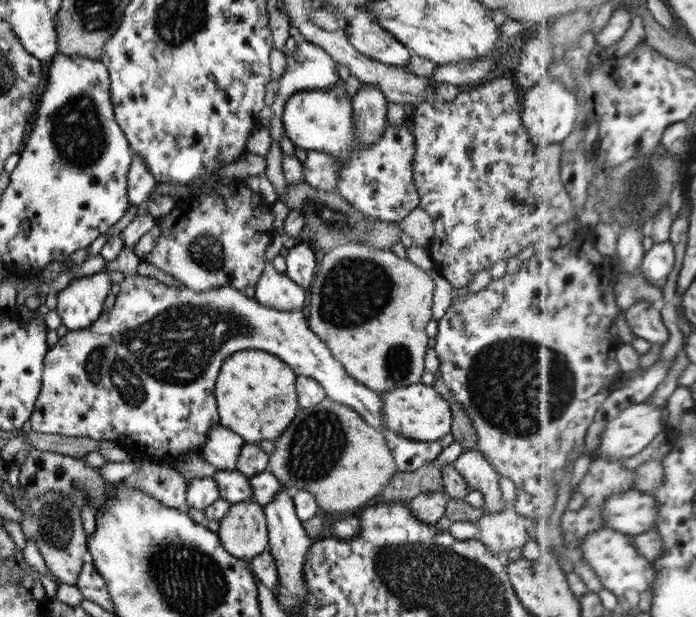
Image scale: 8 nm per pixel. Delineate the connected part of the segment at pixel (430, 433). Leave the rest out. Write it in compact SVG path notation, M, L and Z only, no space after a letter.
M412 384L394 388L381 395L383 400L384 426L405 439L422 442L436 442L451 432L451 408L449 402L432 386Z

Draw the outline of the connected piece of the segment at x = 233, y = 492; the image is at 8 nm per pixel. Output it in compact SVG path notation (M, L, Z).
M219 470L212 477L219 488L220 499L227 500L232 505L244 501L253 501L249 477L240 471Z

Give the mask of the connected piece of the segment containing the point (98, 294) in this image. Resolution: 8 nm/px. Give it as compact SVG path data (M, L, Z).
M106 271L70 281L66 288L57 293L55 308L64 326L70 331L77 331L87 329L98 320L112 283L111 275Z

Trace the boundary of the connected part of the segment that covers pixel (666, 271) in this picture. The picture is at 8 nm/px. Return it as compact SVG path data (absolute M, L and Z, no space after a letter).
M672 242L655 243L645 256L644 276L651 284L663 289L676 268L676 260L676 246Z

